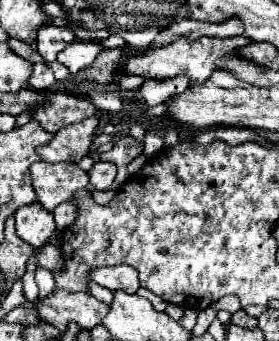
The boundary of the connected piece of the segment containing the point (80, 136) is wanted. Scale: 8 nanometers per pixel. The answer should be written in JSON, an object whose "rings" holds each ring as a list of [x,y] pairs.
{"rings":[[[97,117],[83,119],[79,123],[71,123],[59,129],[53,135],[51,143],[37,147],[37,155],[49,163],[69,161],[69,159],[79,161],[81,157],[89,153],[95,129],[97,129]]]}

